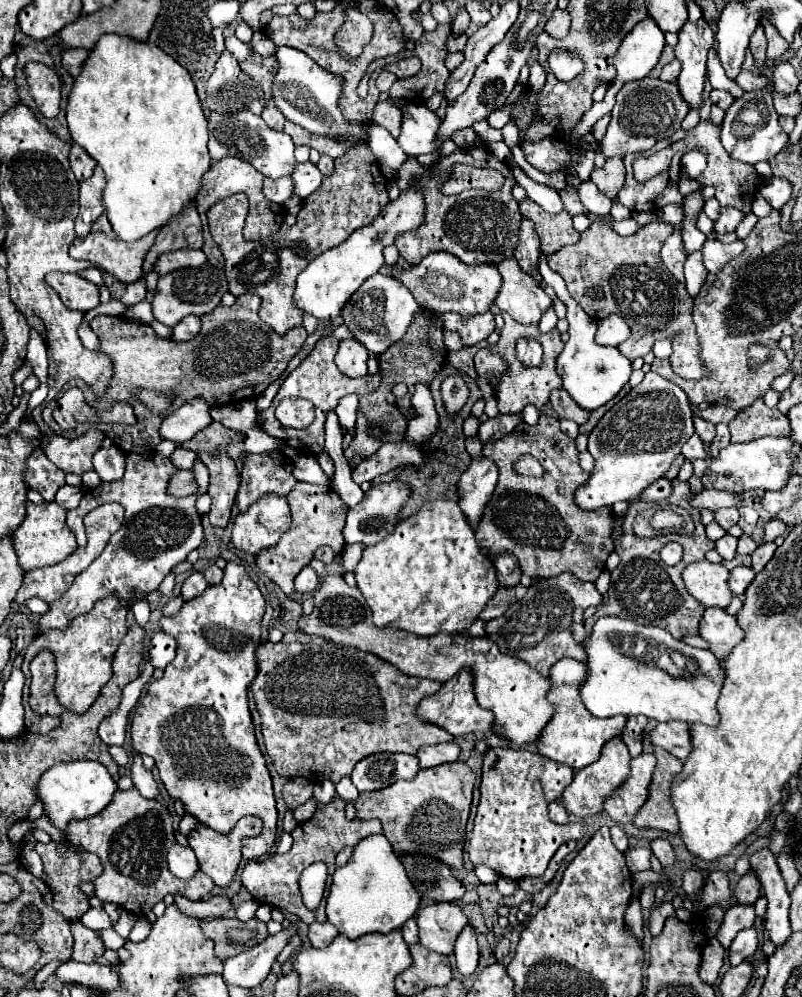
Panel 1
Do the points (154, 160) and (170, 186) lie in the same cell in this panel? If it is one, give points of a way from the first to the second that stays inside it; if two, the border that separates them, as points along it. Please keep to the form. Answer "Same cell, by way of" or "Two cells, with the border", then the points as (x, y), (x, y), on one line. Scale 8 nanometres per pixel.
Same cell, by way of (162, 173)

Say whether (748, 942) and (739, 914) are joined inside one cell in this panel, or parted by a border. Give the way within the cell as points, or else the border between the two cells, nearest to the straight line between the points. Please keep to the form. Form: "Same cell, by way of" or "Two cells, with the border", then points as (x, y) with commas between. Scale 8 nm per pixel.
Two cells, with the border (727, 952), (734, 937), (739, 932), (755, 926)

